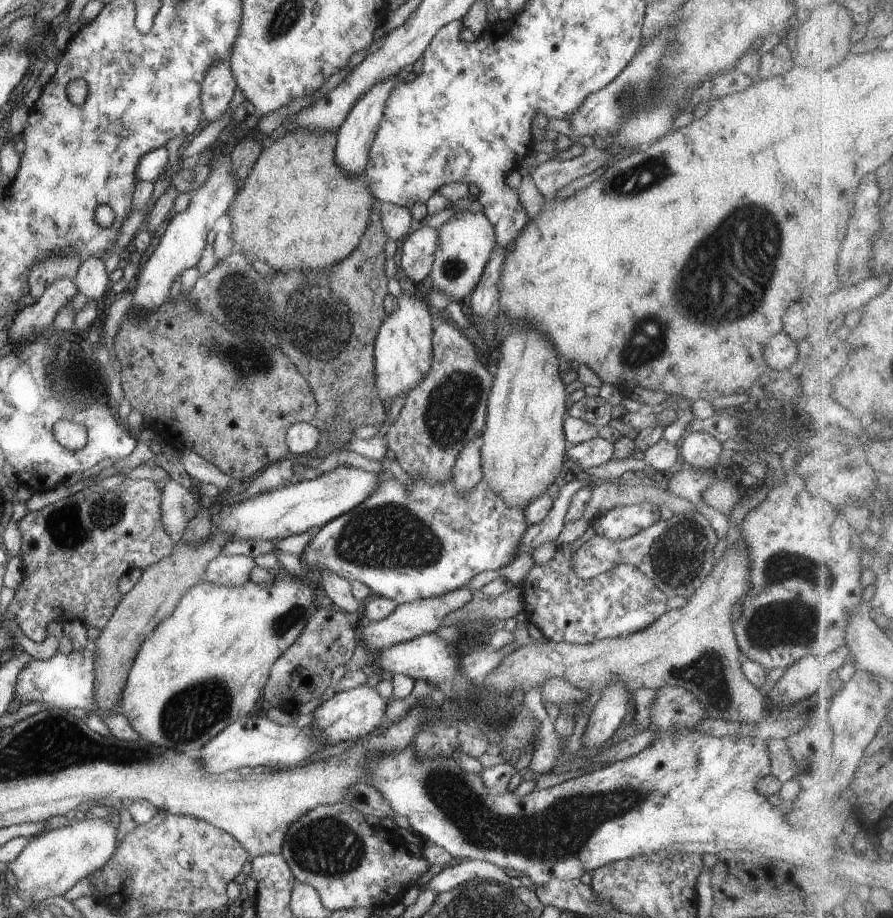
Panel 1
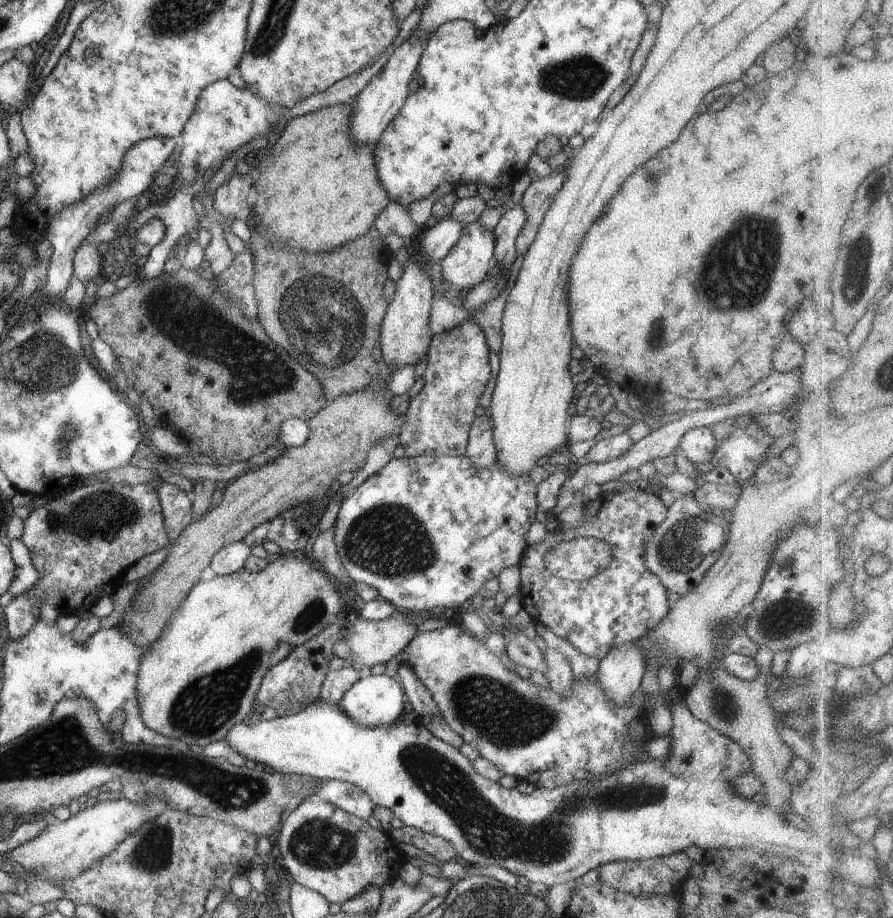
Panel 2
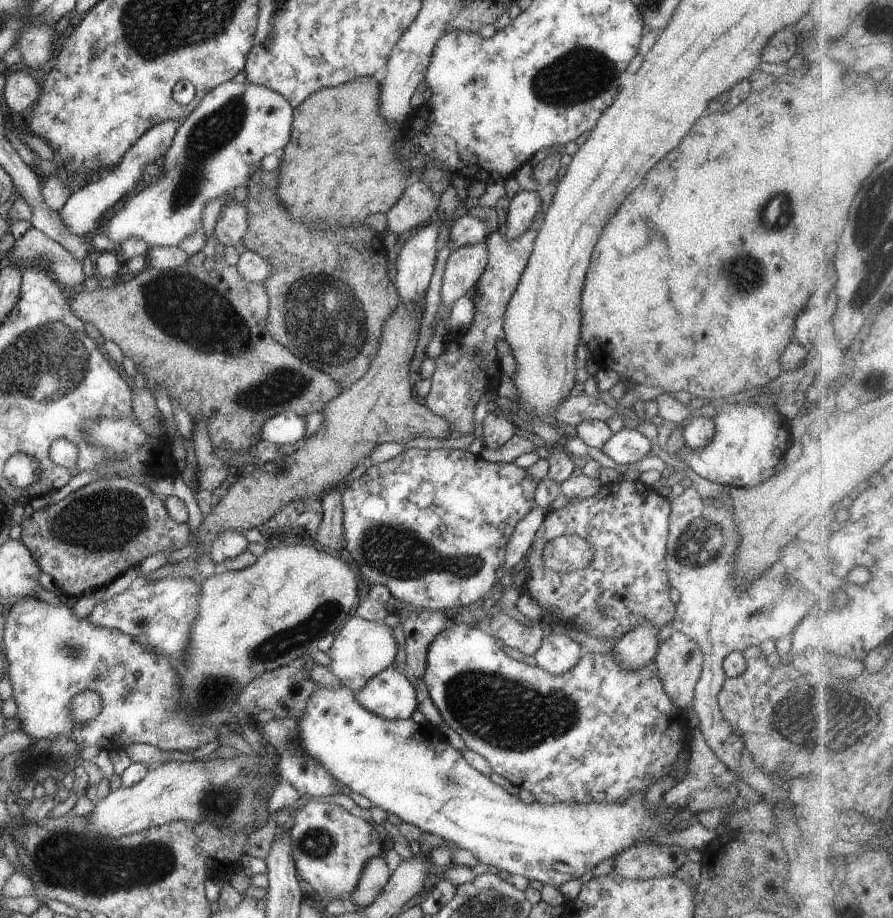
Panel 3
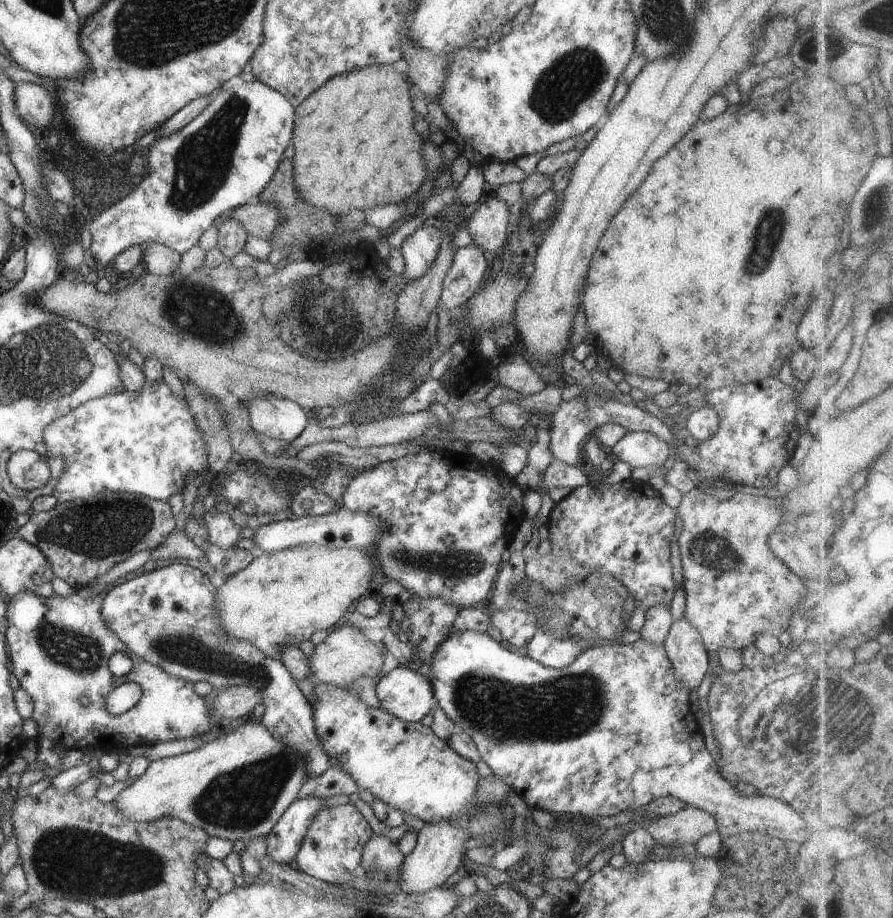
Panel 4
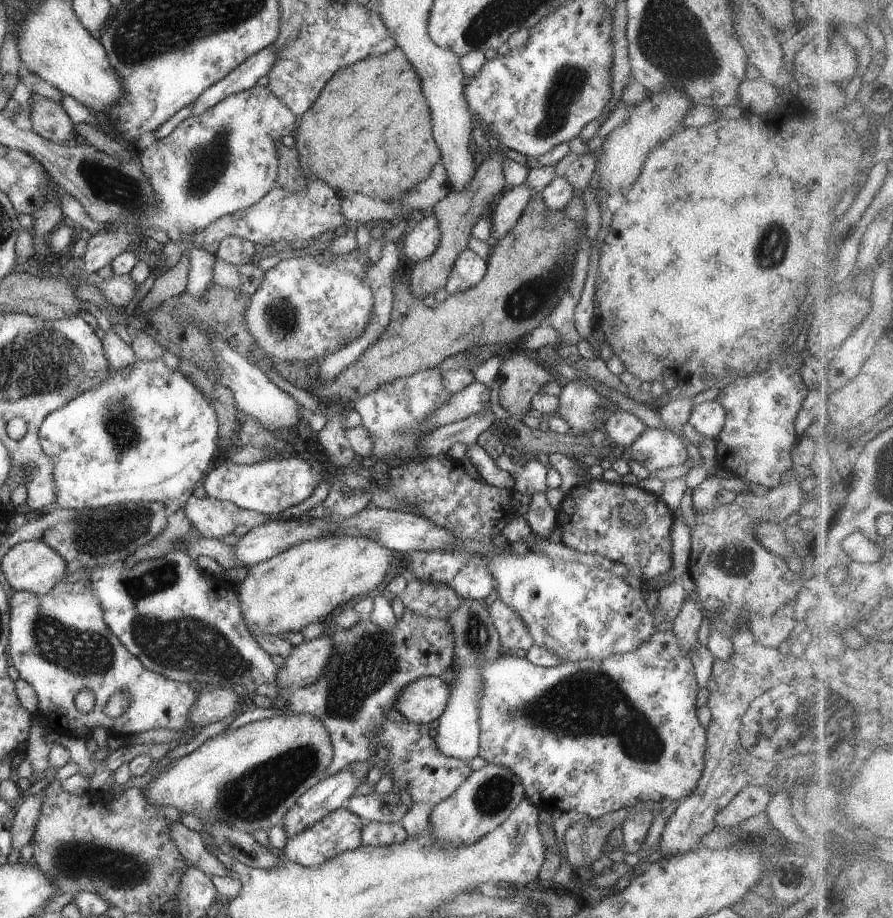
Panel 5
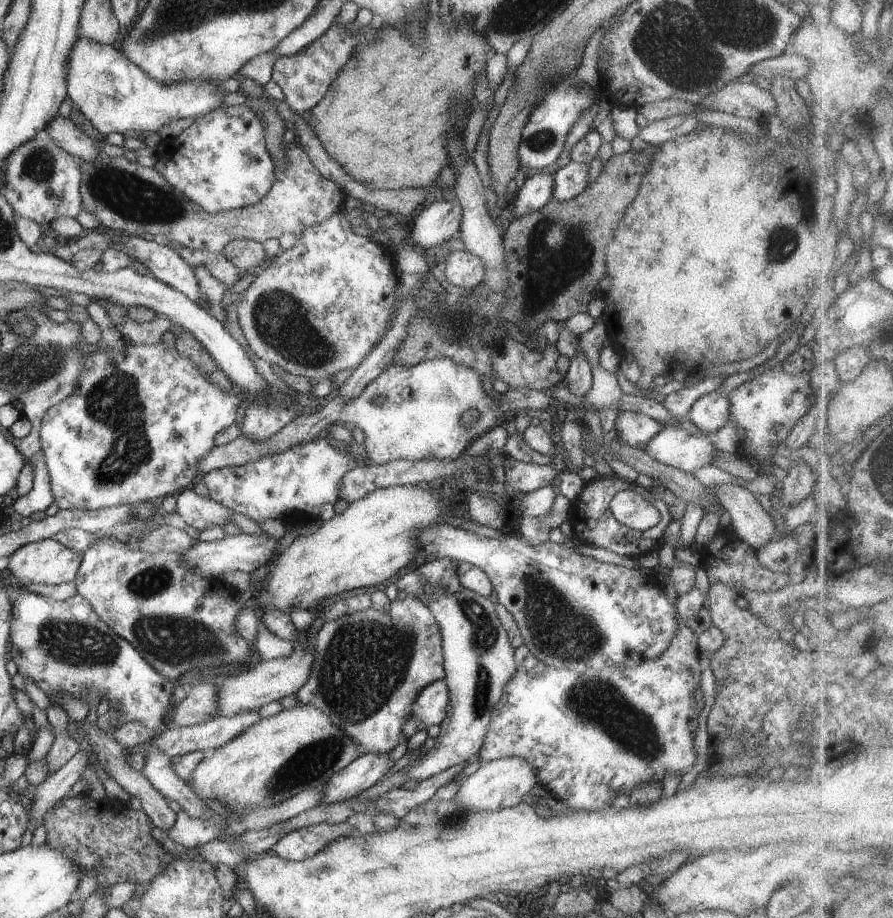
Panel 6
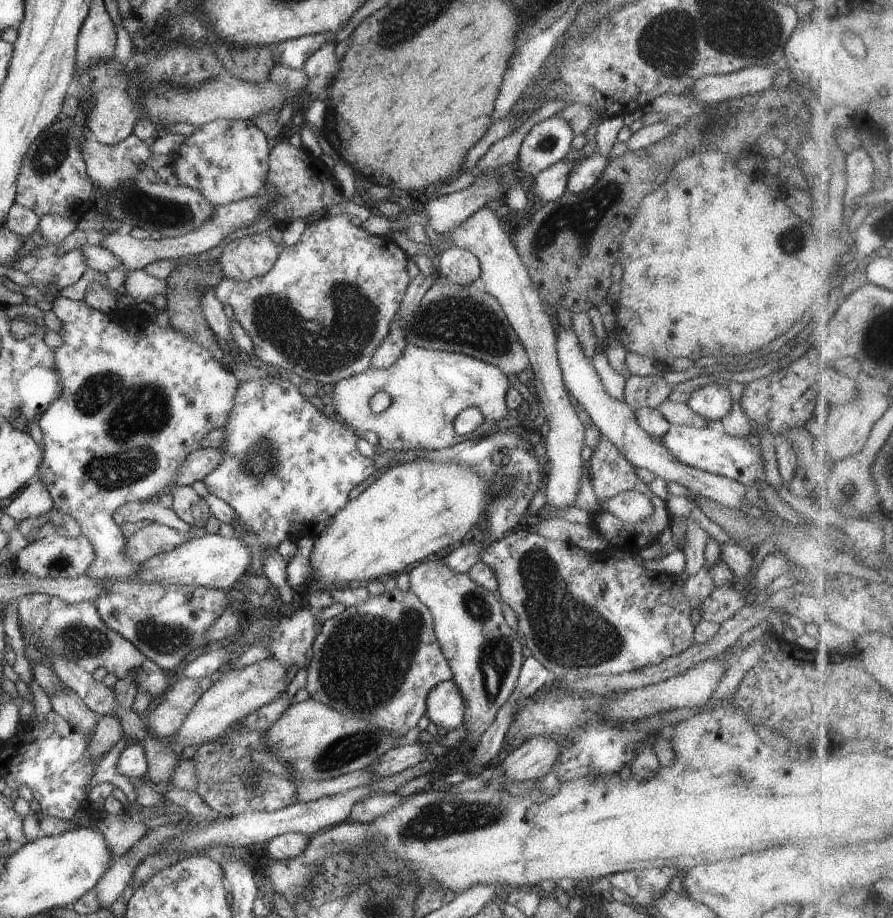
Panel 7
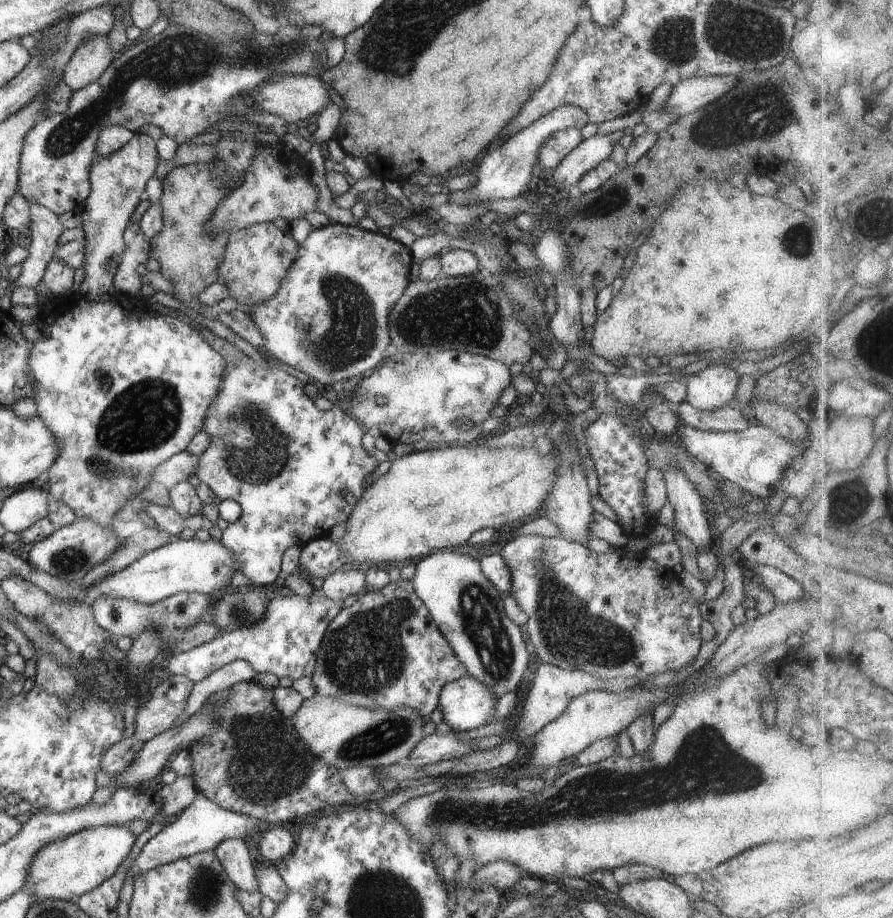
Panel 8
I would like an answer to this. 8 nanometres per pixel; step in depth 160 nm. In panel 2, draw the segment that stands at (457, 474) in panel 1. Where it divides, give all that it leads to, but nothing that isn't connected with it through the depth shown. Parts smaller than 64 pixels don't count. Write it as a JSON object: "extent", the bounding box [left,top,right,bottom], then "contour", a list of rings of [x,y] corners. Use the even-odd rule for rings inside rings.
{"extent":[465,416,497,469],"contour":[[[477,416],[469,430],[469,441],[465,454],[478,469],[485,469],[497,462],[494,446],[493,424],[487,416]]]}

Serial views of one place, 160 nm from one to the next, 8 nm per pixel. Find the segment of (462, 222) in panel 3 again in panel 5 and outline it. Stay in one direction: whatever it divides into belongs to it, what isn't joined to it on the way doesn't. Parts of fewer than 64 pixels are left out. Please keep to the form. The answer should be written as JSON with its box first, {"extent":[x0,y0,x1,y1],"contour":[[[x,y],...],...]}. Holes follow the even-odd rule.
{"extent":[490,184,536,241],"contour":[[[528,184],[518,185],[510,188],[508,192],[502,193],[498,204],[490,210],[490,215],[492,215],[490,231],[493,239],[498,241],[502,236],[506,236],[508,232],[512,231],[514,224],[534,194],[536,194],[536,190]]]}

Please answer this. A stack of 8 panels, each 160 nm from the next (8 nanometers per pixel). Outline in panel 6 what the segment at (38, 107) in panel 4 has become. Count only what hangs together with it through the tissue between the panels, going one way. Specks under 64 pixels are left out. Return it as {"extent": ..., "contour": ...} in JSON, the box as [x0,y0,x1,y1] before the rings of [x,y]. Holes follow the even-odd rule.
{"extent":[44,115,103,162],"contour":[[[58,115],[44,130],[44,135],[52,138],[62,151],[80,158],[84,162],[94,162],[103,153],[99,151],[98,141],[77,127],[70,118]]]}

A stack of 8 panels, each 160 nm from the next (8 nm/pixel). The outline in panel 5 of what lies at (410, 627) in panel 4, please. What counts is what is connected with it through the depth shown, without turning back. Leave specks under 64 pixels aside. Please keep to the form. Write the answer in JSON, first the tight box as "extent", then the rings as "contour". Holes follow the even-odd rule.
{"extent":[400,579,463,621],"contour":[[[412,579],[400,595],[402,604],[424,618],[447,621],[448,616],[462,606],[463,599],[450,586],[430,580]]]}

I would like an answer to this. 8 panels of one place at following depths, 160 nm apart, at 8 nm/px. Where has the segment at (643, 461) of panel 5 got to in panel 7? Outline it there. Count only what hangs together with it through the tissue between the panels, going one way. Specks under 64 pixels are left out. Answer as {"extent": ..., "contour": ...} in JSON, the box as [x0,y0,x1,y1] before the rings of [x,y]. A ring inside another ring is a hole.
{"extent":[661,425,764,485],"contour":[[[672,425],[661,439],[661,444],[679,462],[694,469],[719,475],[744,485],[756,485],[764,480],[764,458],[758,446],[752,446],[746,439],[738,439],[727,433],[709,427],[688,427]]]}

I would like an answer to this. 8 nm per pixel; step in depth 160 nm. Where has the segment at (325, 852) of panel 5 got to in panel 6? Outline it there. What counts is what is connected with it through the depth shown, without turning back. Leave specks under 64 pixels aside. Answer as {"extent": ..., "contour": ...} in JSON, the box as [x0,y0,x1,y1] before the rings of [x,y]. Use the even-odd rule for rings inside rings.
{"extent":[272,821,356,861],"contour":[[[347,821],[340,824],[321,823],[304,826],[282,836],[272,850],[278,857],[289,861],[303,861],[312,858],[326,846],[342,836],[350,837],[356,831]]]}

